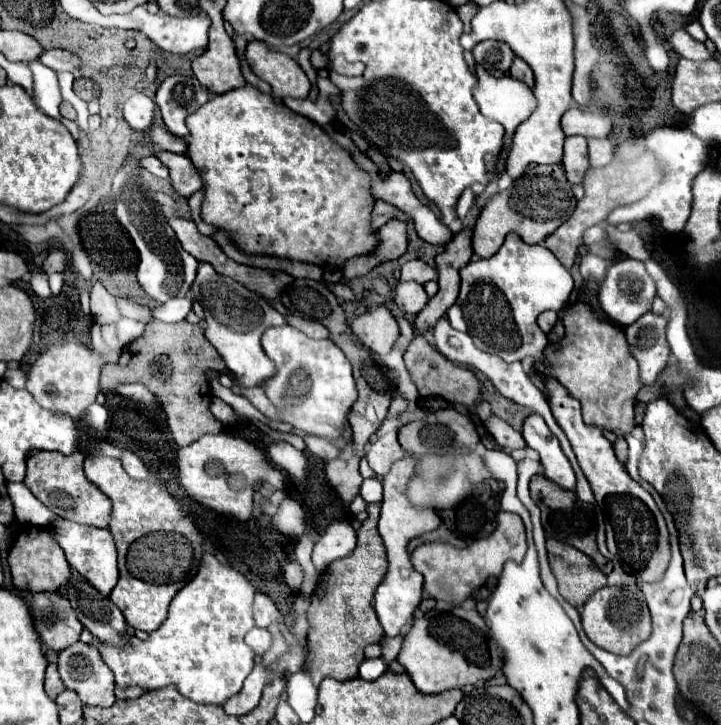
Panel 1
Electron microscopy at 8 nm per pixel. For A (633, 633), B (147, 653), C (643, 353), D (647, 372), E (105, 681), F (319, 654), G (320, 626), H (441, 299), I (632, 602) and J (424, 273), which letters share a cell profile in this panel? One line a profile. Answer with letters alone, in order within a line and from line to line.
A I
B
C D
E
F G
H
J

